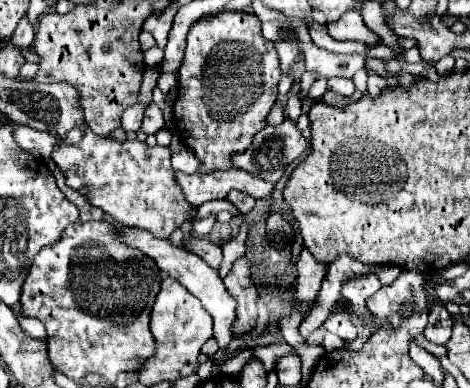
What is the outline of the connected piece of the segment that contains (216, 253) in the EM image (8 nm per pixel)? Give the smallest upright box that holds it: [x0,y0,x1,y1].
[182,234,222,270]

